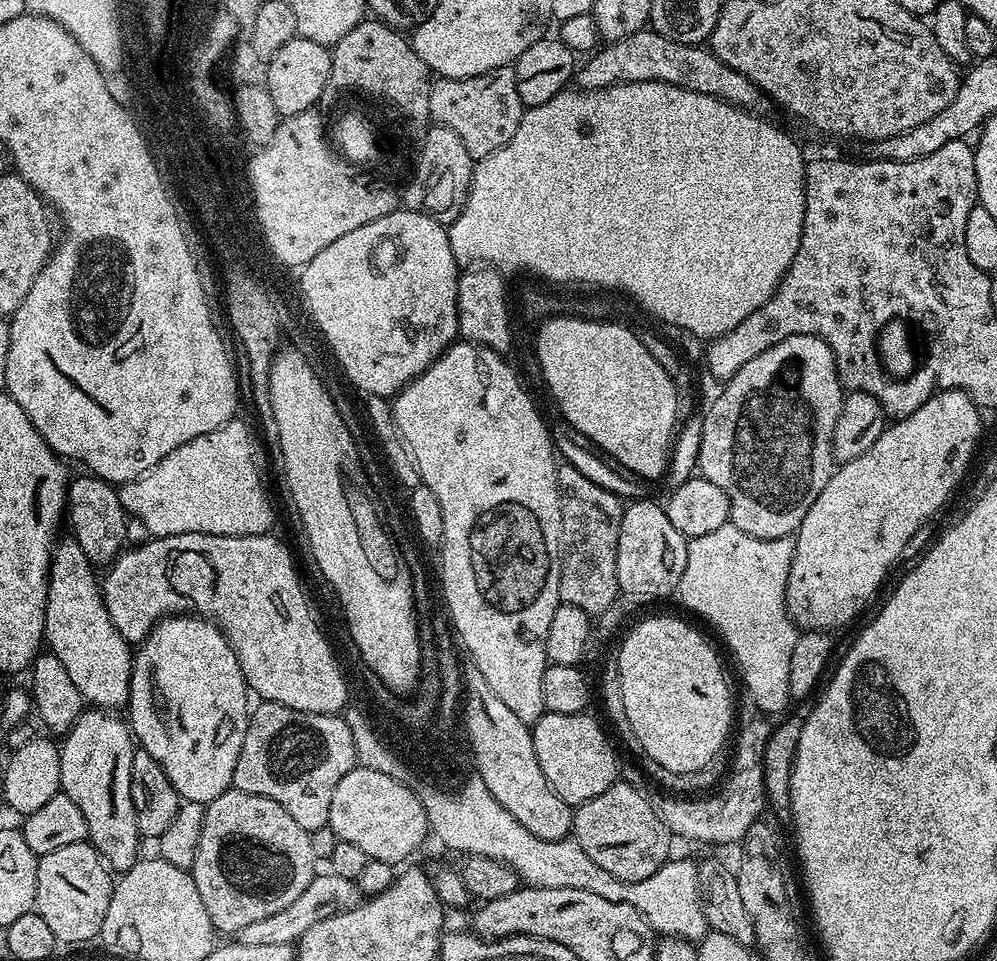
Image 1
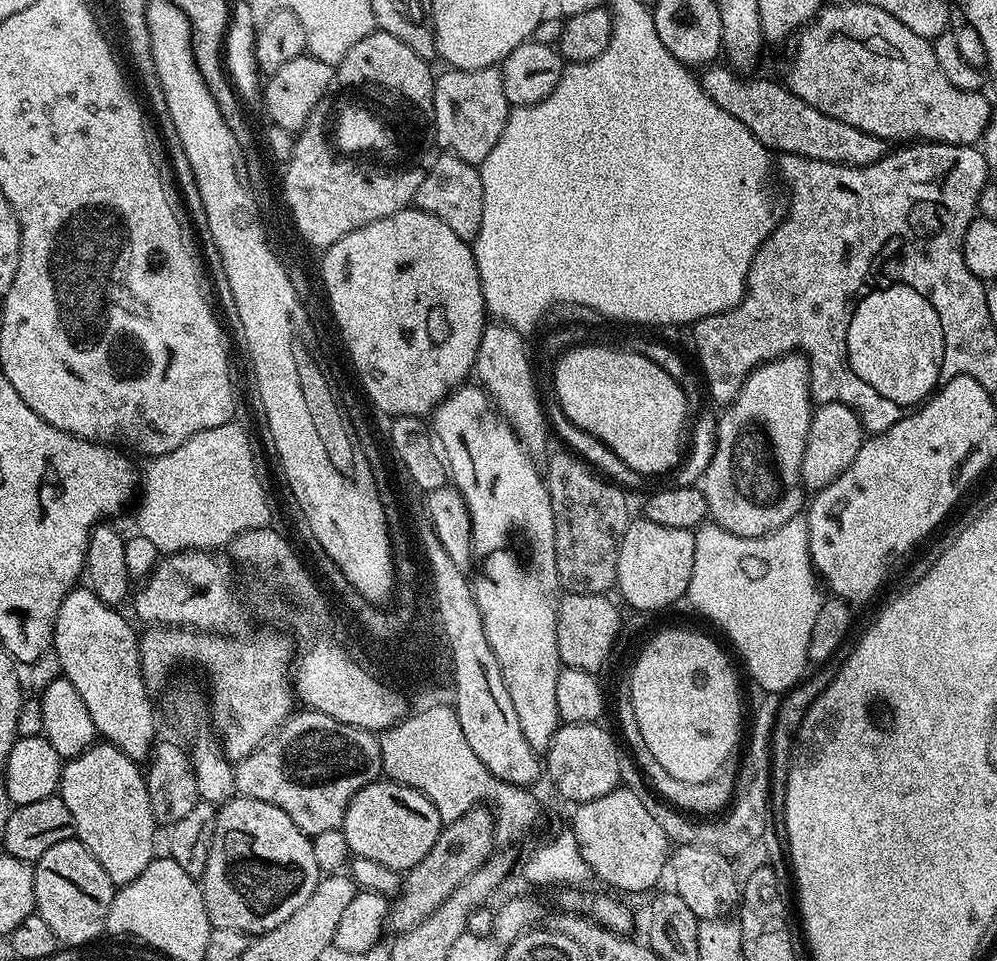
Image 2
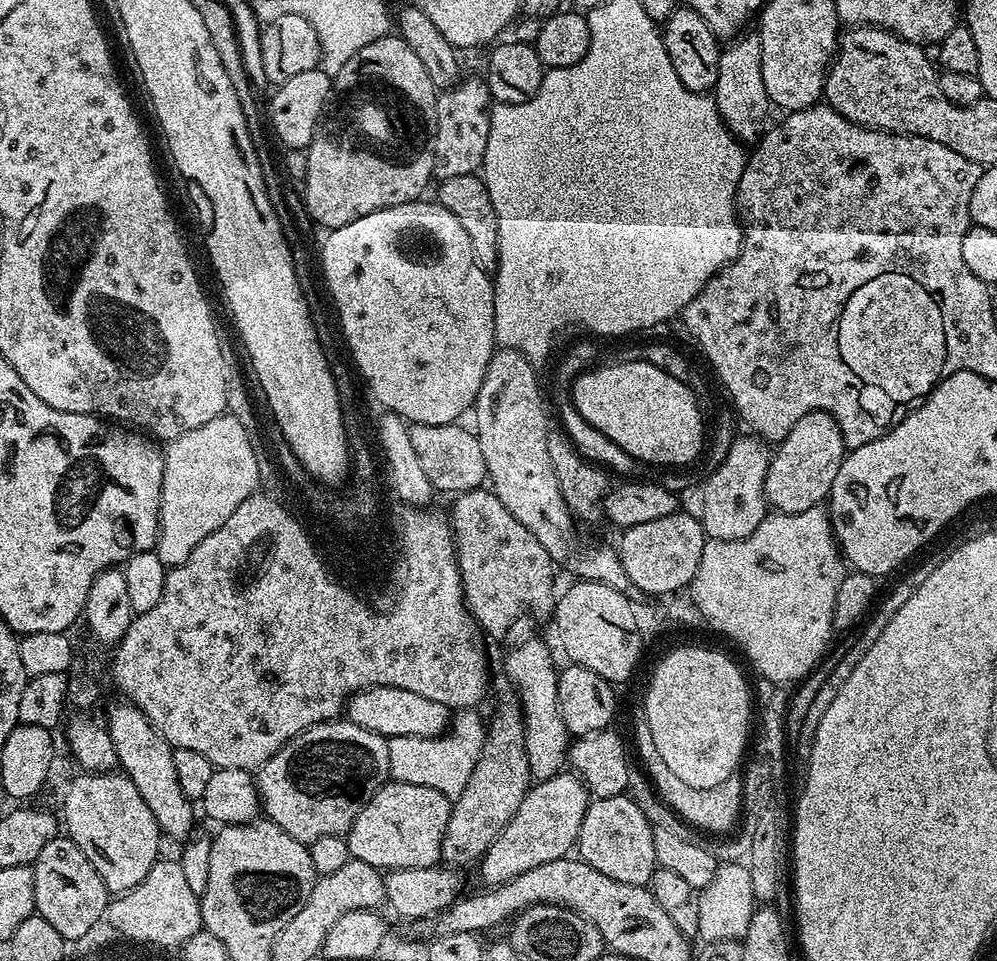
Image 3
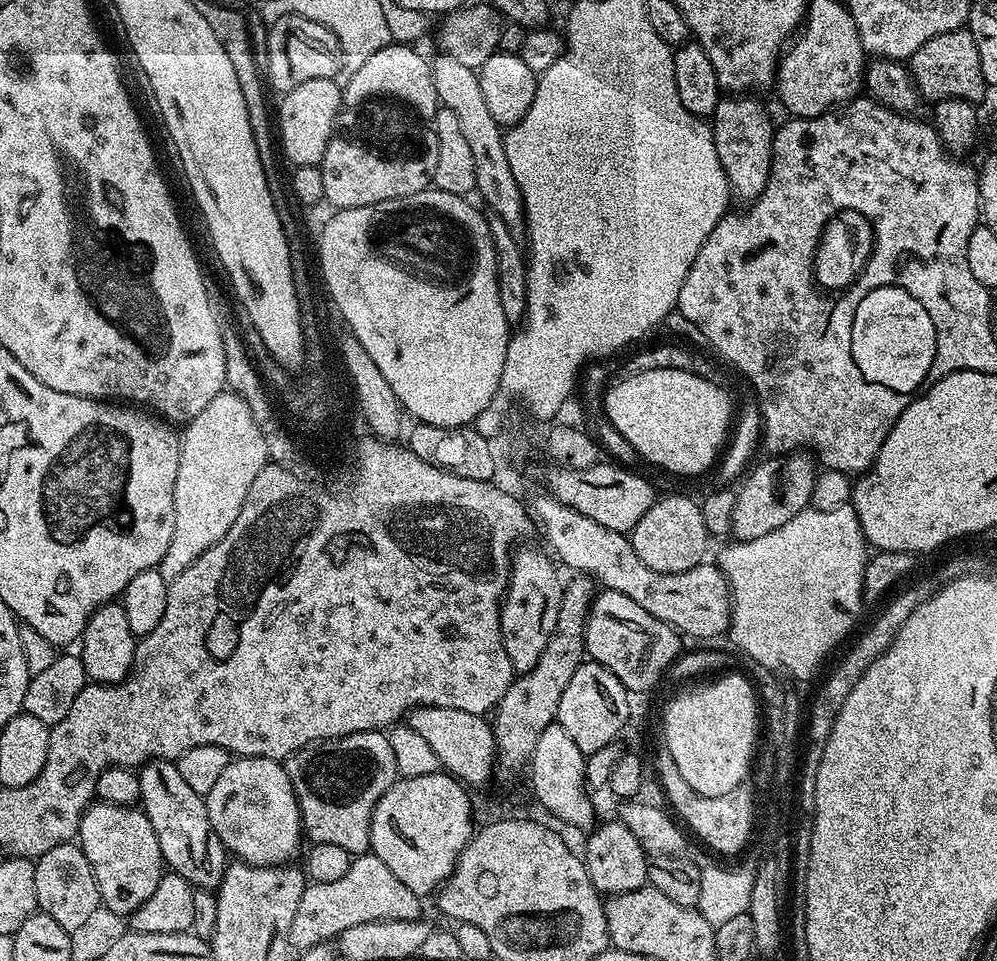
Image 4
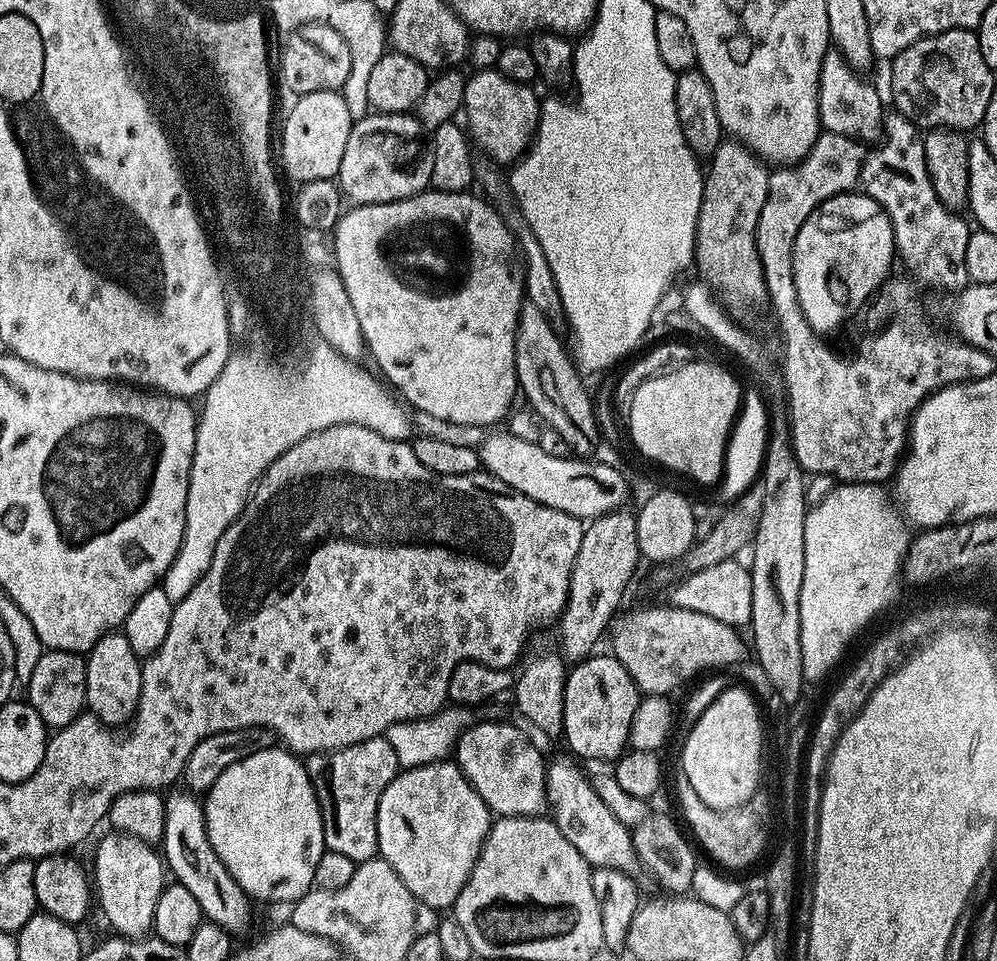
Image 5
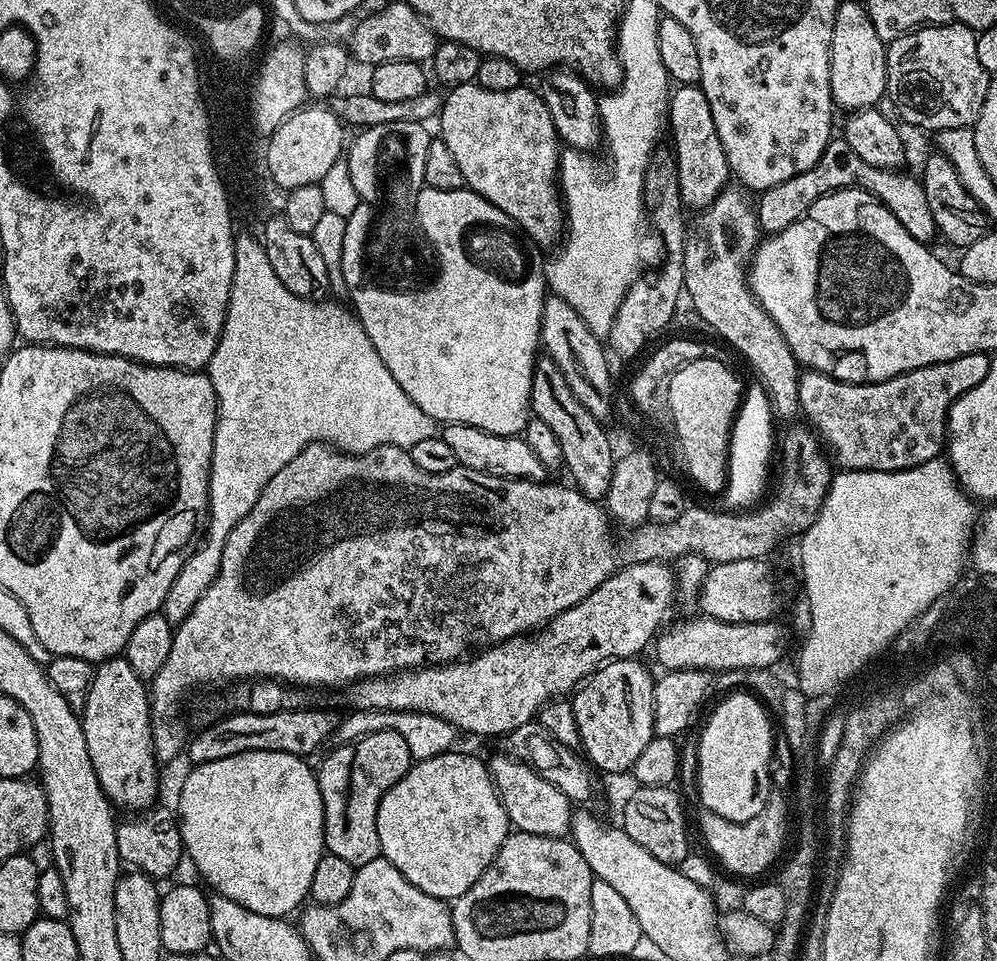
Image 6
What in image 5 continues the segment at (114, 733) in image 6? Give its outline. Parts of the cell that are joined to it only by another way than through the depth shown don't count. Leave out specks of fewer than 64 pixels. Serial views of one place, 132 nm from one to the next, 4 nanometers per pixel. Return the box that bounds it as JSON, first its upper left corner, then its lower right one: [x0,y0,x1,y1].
[86,631,142,726]

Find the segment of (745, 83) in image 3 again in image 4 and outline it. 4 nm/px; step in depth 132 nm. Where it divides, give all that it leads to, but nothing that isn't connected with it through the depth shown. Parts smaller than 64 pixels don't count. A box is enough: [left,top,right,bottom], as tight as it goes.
[710,94,774,202]

